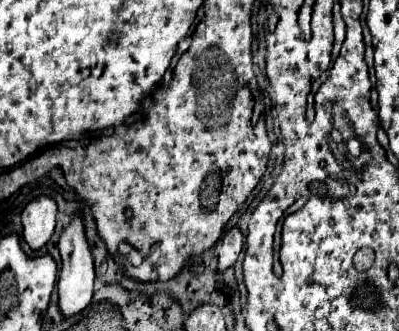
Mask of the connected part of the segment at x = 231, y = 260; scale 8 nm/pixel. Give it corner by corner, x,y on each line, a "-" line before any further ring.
238,227
228,229
220,241
220,255
218,255
218,273
224,273
228,267
232,267
242,251
242,233

